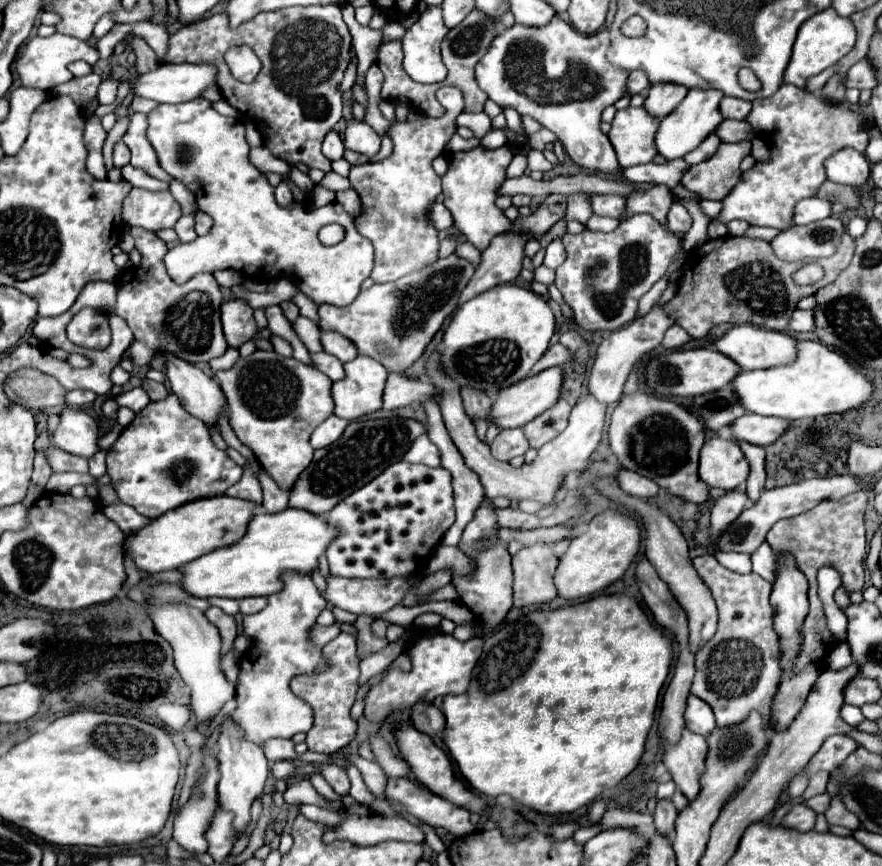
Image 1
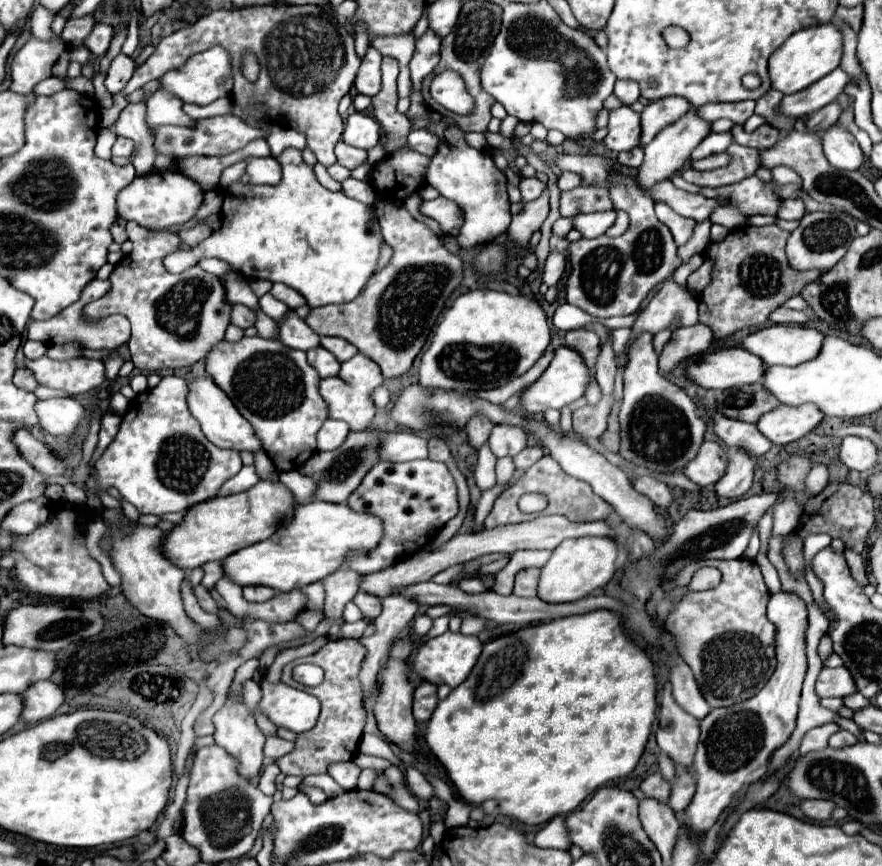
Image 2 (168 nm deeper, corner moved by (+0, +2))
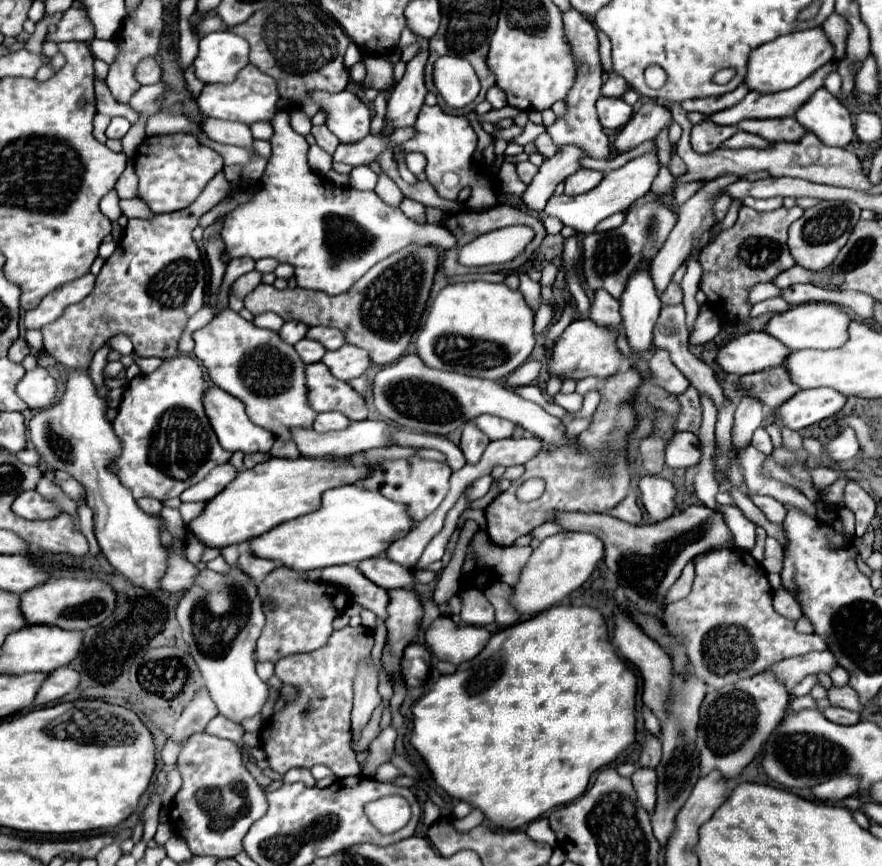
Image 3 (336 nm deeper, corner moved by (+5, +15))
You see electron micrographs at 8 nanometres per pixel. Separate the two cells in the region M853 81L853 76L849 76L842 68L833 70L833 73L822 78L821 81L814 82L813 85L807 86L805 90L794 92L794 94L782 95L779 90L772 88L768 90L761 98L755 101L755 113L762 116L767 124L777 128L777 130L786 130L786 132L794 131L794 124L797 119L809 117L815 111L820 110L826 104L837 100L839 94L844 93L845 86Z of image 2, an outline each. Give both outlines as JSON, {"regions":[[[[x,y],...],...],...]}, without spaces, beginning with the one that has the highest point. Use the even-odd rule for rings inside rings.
{"regions":[[[[842,68],[833,70],[833,73],[807,86],[805,90],[794,92],[794,94],[783,95],[780,110],[796,119],[809,117],[815,111],[820,110],[826,104],[837,100],[839,94],[844,93],[845,86],[853,81]]],[[[772,88],[768,90],[761,98],[755,101],[755,113],[762,116],[767,124],[777,128],[777,130],[786,130],[786,132],[794,131],[794,124],[797,119],[786,116],[779,108],[782,103],[783,95],[779,90]]]]}

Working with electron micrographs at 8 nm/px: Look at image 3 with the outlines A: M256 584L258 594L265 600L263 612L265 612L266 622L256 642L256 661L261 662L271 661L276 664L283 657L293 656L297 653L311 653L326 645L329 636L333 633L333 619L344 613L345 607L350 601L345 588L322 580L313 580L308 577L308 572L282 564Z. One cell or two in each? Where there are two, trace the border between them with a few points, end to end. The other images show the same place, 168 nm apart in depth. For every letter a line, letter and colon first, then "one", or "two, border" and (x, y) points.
A: one

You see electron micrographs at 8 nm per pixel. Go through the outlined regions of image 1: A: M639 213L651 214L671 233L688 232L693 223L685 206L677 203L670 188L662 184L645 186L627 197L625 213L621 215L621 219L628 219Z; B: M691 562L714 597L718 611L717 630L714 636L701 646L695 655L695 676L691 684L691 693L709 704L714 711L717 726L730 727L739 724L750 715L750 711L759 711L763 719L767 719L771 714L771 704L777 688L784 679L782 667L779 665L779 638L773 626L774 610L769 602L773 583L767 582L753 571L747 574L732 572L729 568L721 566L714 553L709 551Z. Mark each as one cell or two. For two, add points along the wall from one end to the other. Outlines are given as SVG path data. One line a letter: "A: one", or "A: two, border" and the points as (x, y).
A: two, border (675, 199), (666, 212), (665, 226)
B: one

